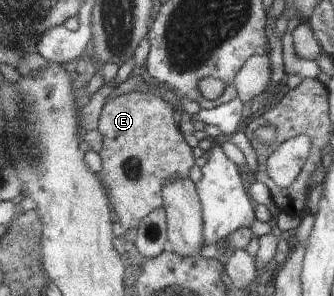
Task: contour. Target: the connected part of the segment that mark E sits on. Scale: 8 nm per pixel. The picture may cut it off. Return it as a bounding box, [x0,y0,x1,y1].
[97,91,196,231]

